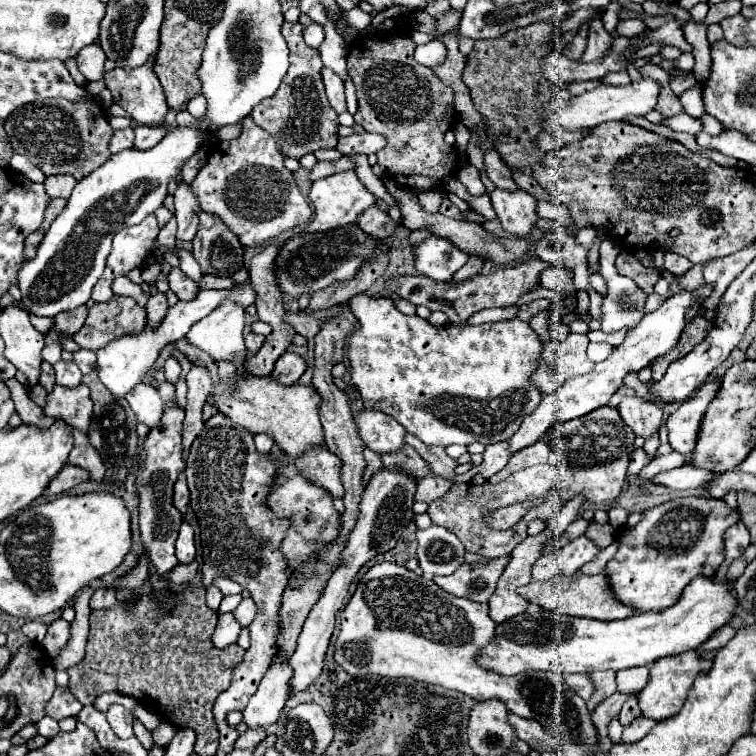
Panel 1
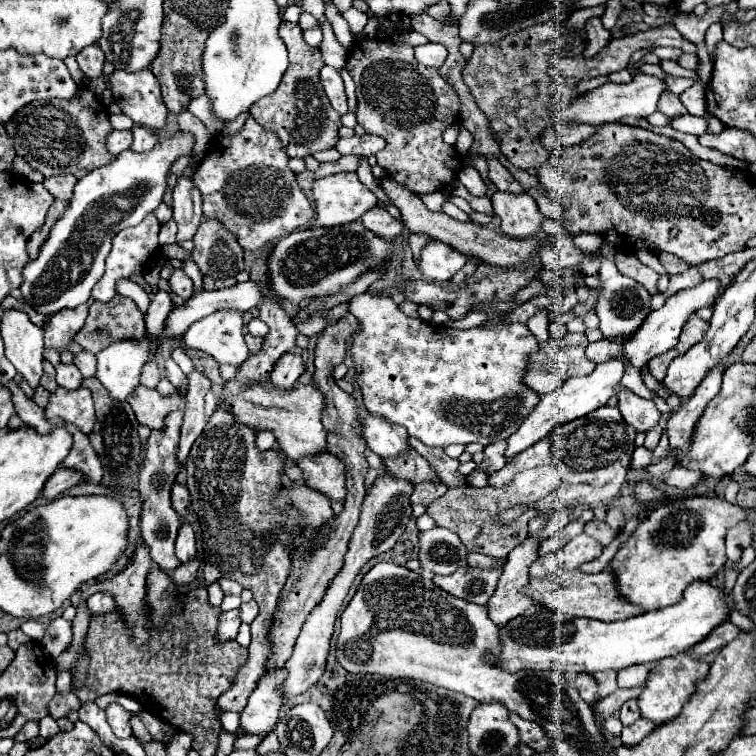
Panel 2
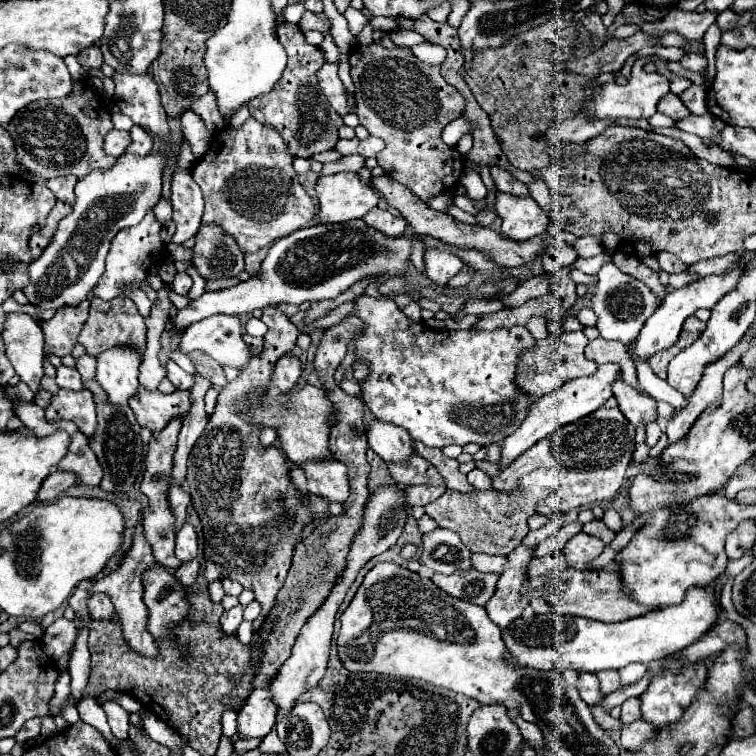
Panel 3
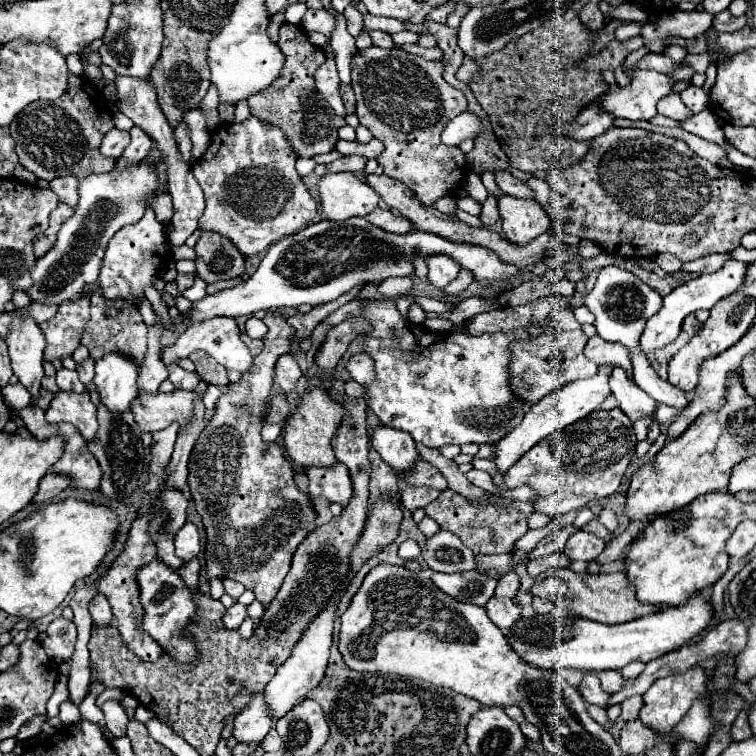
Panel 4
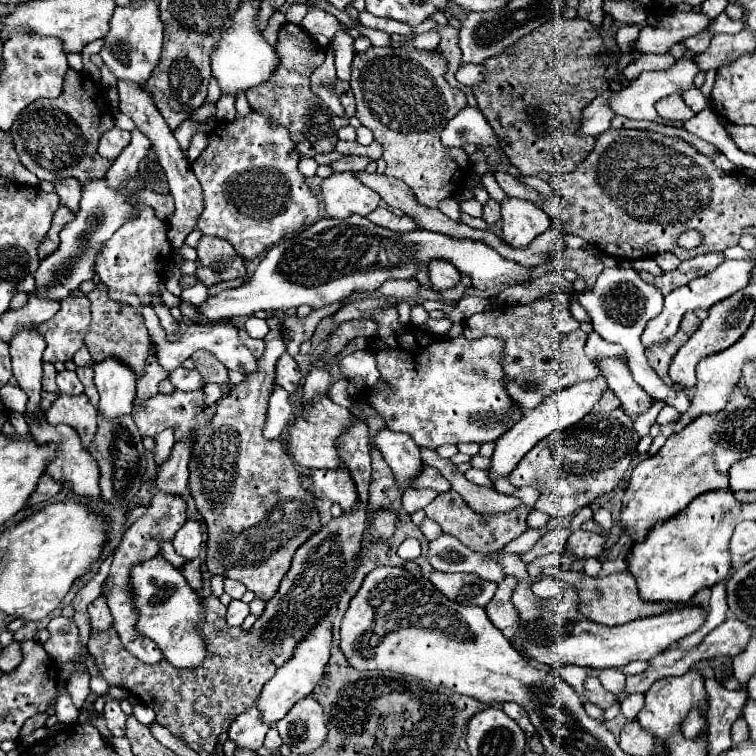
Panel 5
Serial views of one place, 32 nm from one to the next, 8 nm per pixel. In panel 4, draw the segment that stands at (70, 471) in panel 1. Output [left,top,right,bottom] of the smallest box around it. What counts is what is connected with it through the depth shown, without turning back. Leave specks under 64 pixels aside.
[32,472,70,504]

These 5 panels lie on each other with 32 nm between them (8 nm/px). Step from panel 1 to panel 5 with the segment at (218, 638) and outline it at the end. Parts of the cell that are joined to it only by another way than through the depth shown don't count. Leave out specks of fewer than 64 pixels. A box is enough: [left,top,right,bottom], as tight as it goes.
[228,600,250,626]

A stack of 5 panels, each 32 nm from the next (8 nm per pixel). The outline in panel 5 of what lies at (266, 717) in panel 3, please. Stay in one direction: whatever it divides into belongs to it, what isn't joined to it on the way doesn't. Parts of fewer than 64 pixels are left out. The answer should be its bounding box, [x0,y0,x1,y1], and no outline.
[228,706,270,750]

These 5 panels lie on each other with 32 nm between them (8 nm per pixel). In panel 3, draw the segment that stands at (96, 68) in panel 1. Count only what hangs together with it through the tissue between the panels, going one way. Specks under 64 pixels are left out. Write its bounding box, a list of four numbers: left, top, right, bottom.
[78,48,102,68]

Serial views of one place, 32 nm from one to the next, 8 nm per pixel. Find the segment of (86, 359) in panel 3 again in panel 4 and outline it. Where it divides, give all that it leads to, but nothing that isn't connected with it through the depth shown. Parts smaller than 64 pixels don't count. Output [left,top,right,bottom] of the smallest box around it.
[76,358,94,386]

